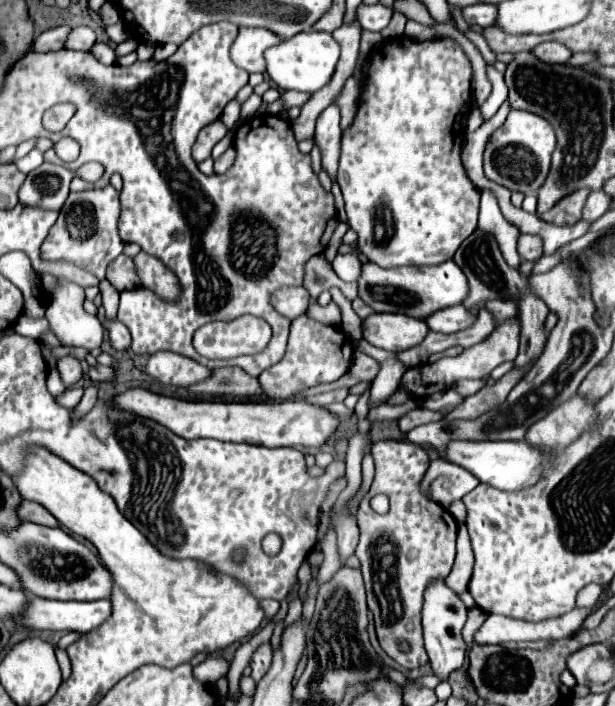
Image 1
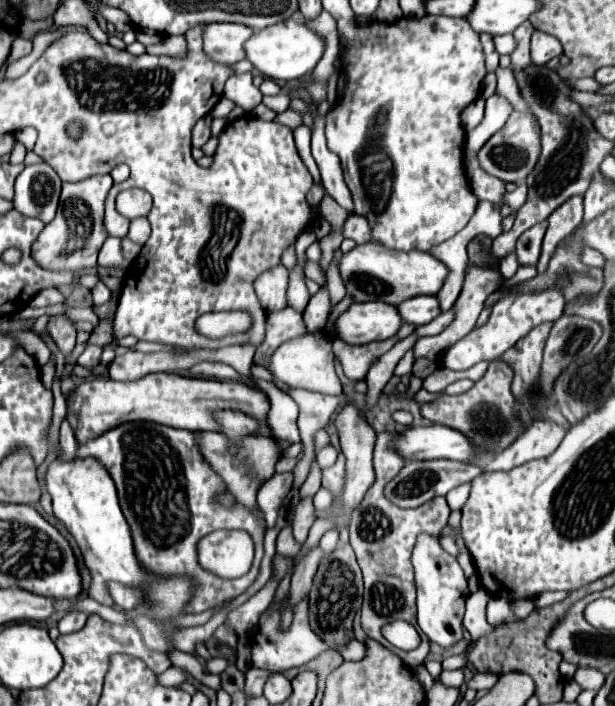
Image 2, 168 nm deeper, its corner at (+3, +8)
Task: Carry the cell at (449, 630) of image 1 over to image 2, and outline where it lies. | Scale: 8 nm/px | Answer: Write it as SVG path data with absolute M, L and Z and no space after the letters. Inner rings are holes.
M419 534L411 562L415 568L417 584L417 624L429 636L431 642L437 642L443 648L451 648L463 638L461 622L465 614L465 600L469 596L467 578L457 558L445 552L439 544L439 538L431 534Z

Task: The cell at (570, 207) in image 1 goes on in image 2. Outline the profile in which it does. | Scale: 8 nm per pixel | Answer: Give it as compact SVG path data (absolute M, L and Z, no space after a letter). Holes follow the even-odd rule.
M573 196L569 198L565 204L561 204L561 208L557 208L557 212L553 212L553 216L549 216L549 228L547 234L543 238L543 250L541 250L541 258L537 264L537 270L543 274L549 266L549 260L553 256L553 252L557 250L557 244L569 236L583 220L583 198L581 196Z

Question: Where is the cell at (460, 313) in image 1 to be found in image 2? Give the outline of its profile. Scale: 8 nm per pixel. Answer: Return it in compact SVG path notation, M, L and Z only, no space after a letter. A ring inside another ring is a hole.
M413 296L397 304L397 312L405 322L423 326L429 324L435 316L439 316L439 304L435 296Z

